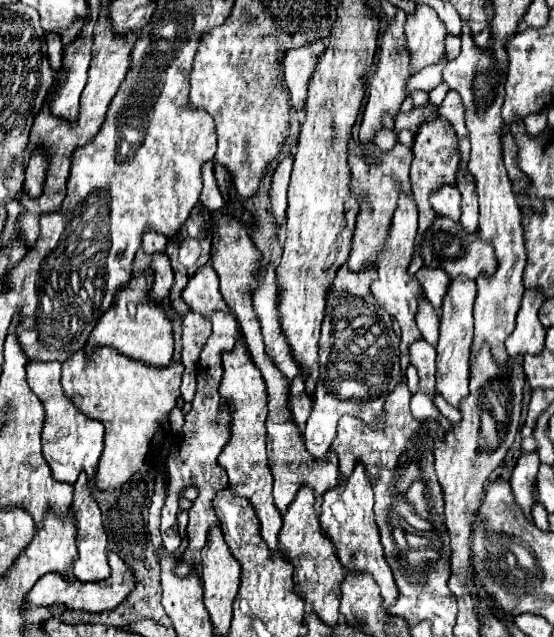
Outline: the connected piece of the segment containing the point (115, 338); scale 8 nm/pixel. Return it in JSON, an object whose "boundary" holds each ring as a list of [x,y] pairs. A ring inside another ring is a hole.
{"boundary":[[[149,267],[143,276],[132,276],[130,282],[120,292],[116,292],[112,306],[98,320],[98,324],[94,326],[94,330],[88,338],[88,344],[86,344],[88,354],[96,346],[110,346],[110,348],[116,348],[118,352],[122,352],[124,356],[132,356],[132,358],[142,360],[152,366],[168,366],[170,364],[172,352],[174,352],[172,320],[168,318],[162,302],[156,302],[148,297],[148,290],[151,288],[152,282],[153,270]],[[130,304],[136,308],[134,316],[130,316],[130,312],[128,312]]]}

